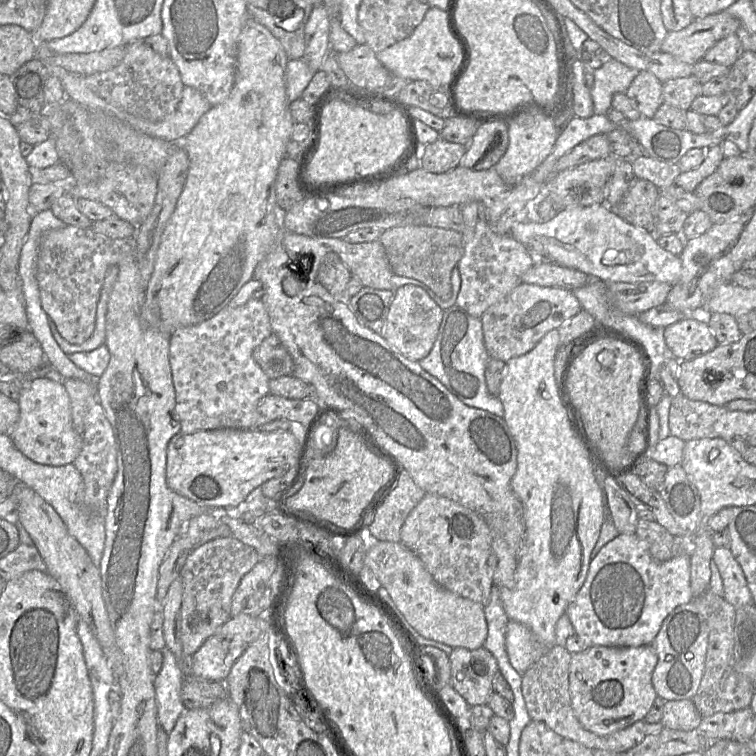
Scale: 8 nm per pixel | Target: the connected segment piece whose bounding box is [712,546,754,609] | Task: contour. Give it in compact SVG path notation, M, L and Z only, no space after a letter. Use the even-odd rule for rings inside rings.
M729 547L715 548L712 559L722 578L724 599L736 609L745 605L754 605L745 574Z

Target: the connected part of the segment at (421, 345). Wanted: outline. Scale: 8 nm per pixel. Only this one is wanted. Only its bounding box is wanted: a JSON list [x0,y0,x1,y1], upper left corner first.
[381,284,443,362]

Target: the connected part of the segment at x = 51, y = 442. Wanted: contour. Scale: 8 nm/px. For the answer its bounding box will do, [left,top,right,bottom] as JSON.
[9,378,83,467]

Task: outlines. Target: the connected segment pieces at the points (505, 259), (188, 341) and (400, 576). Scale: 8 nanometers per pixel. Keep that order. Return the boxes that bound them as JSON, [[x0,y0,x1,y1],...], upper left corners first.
[[455,201,537,318],[169,299,271,433],[364,541,487,648]]

